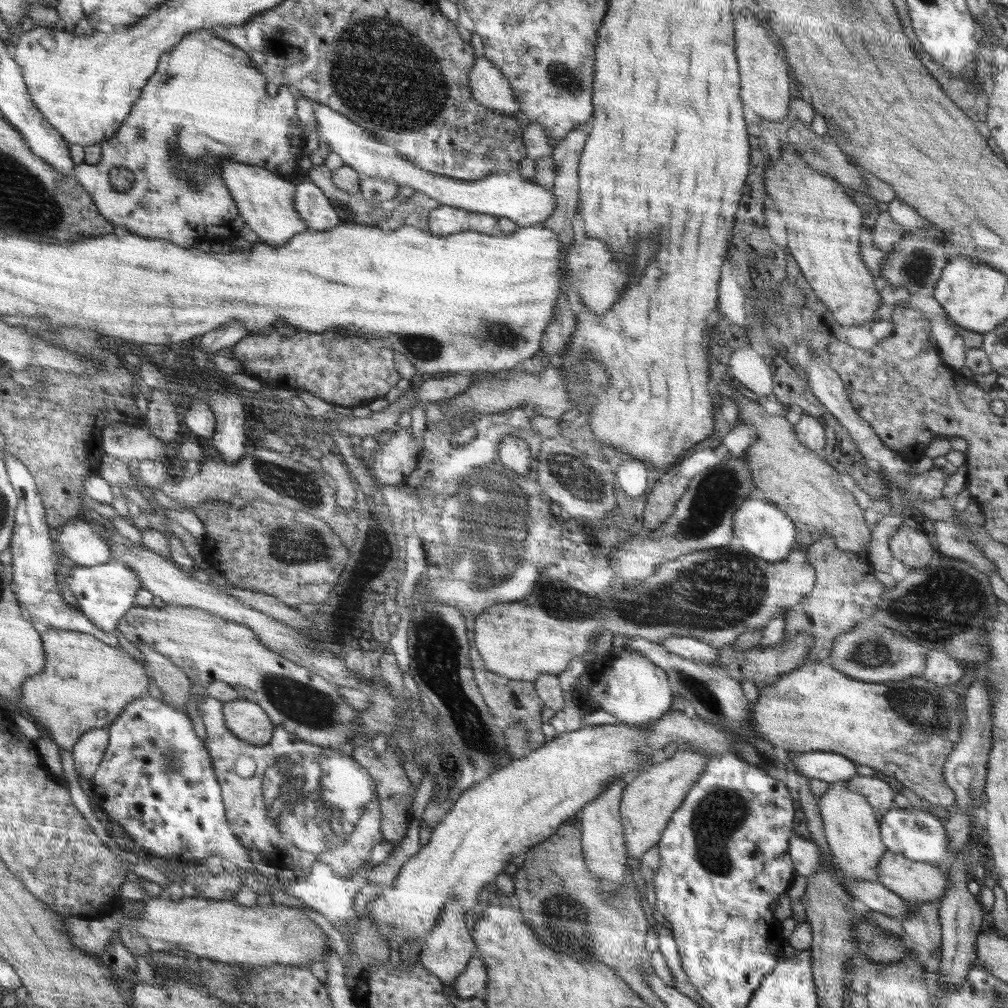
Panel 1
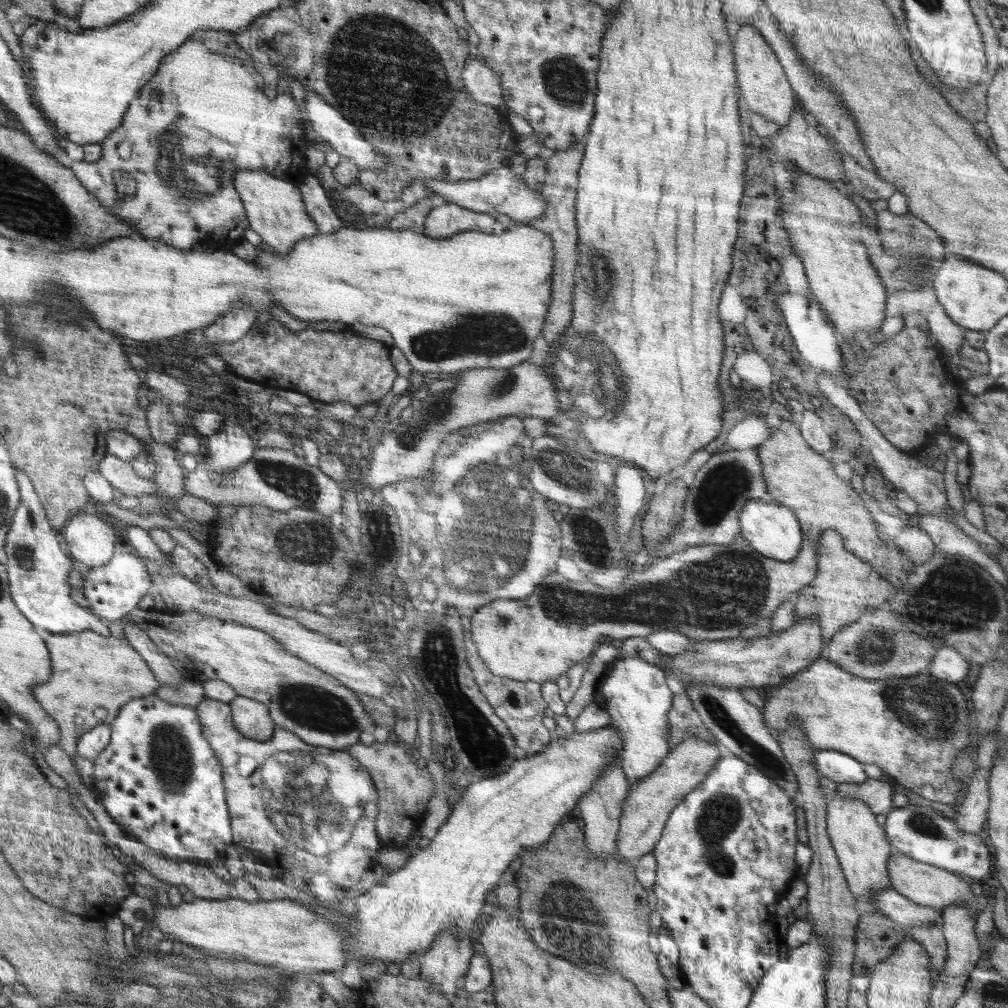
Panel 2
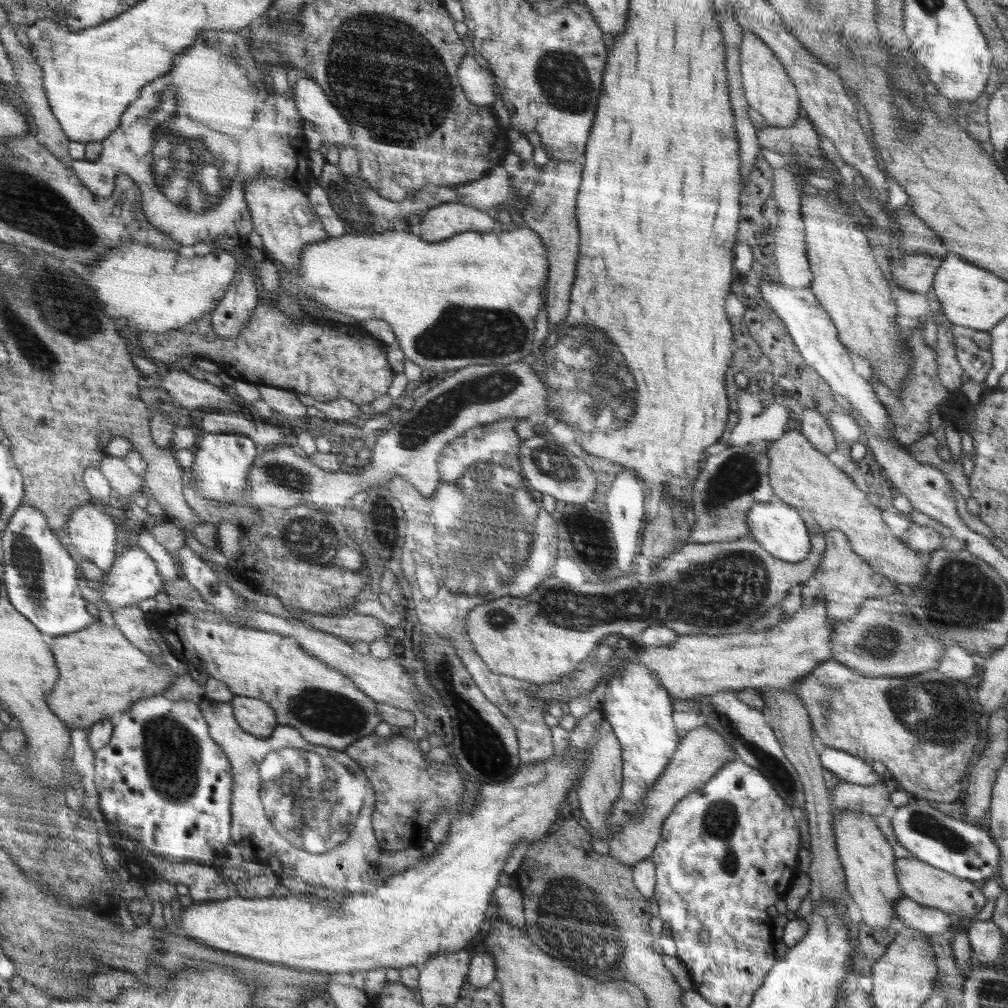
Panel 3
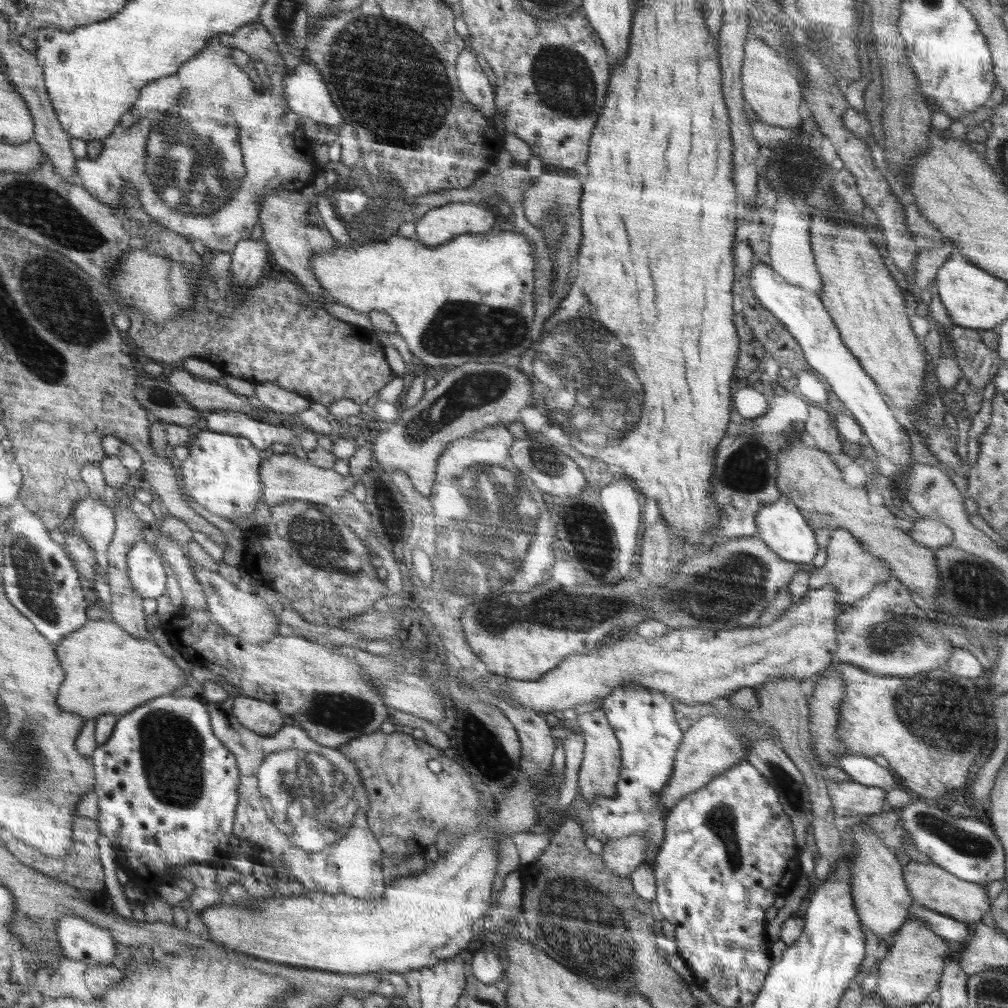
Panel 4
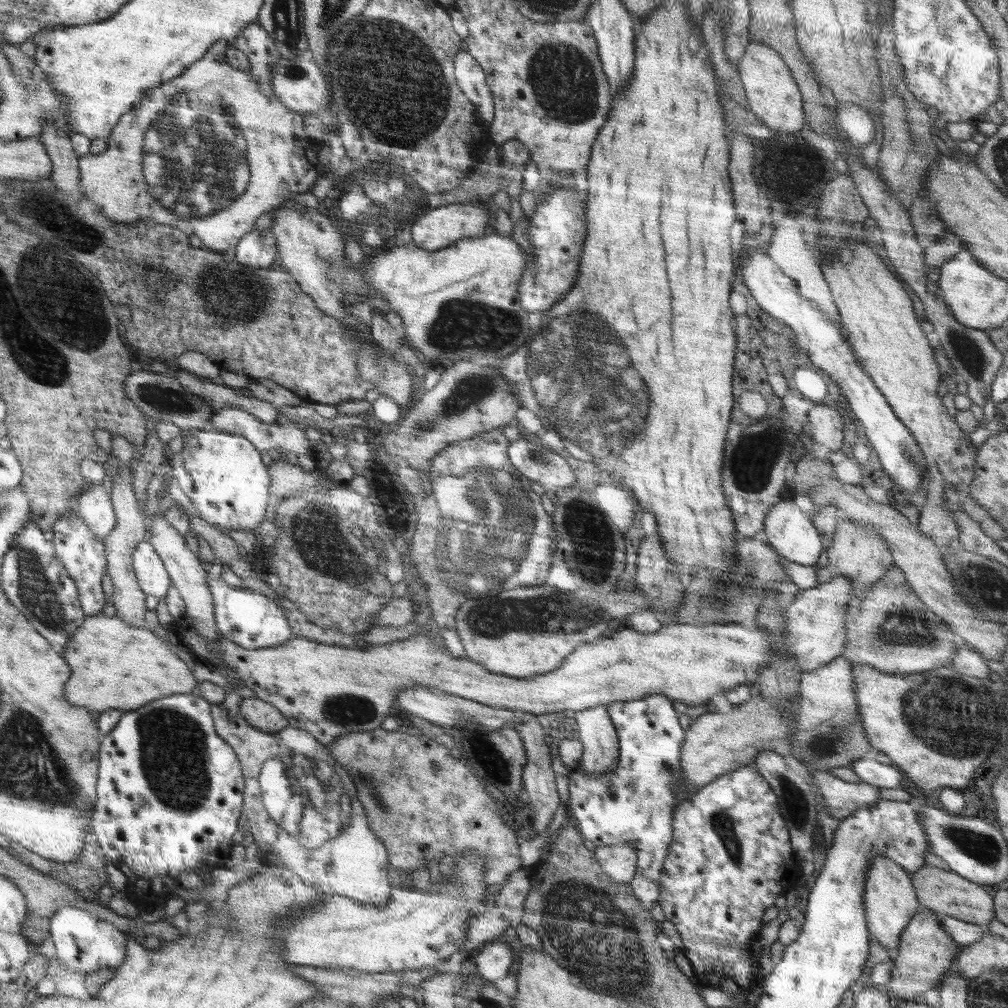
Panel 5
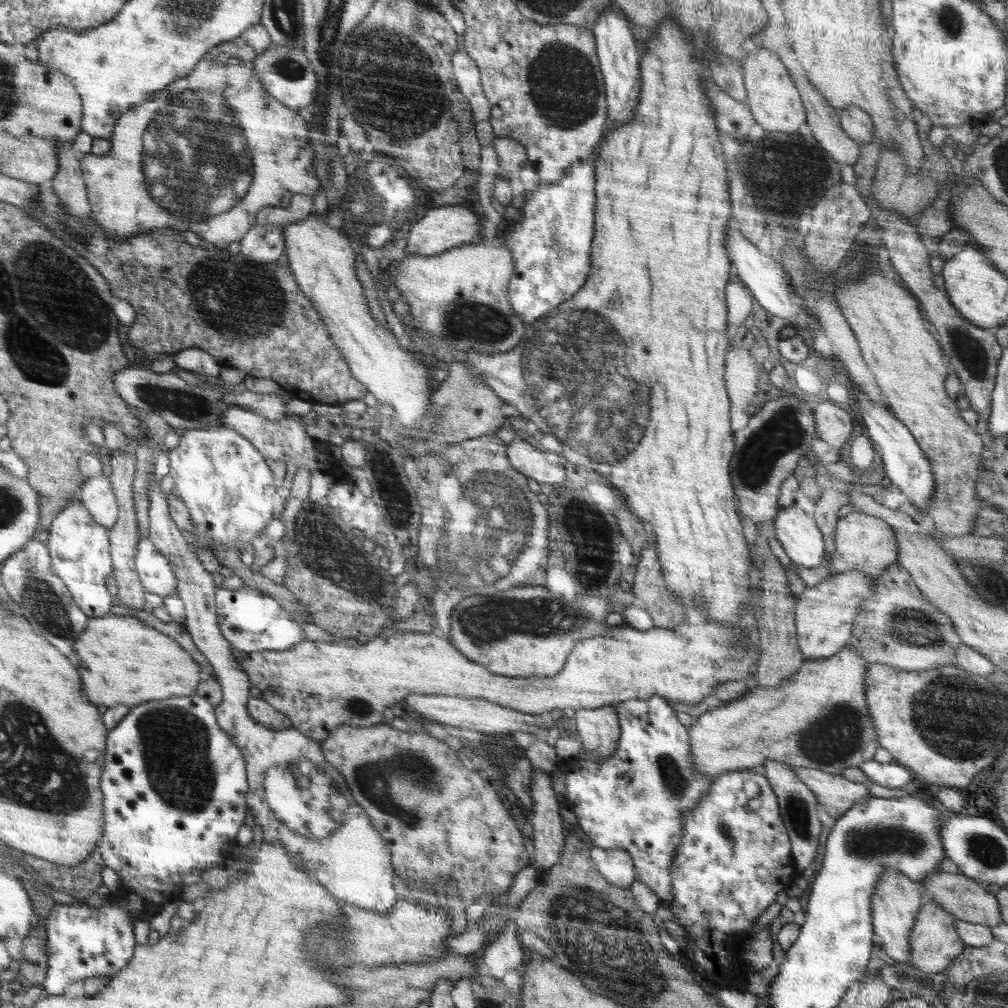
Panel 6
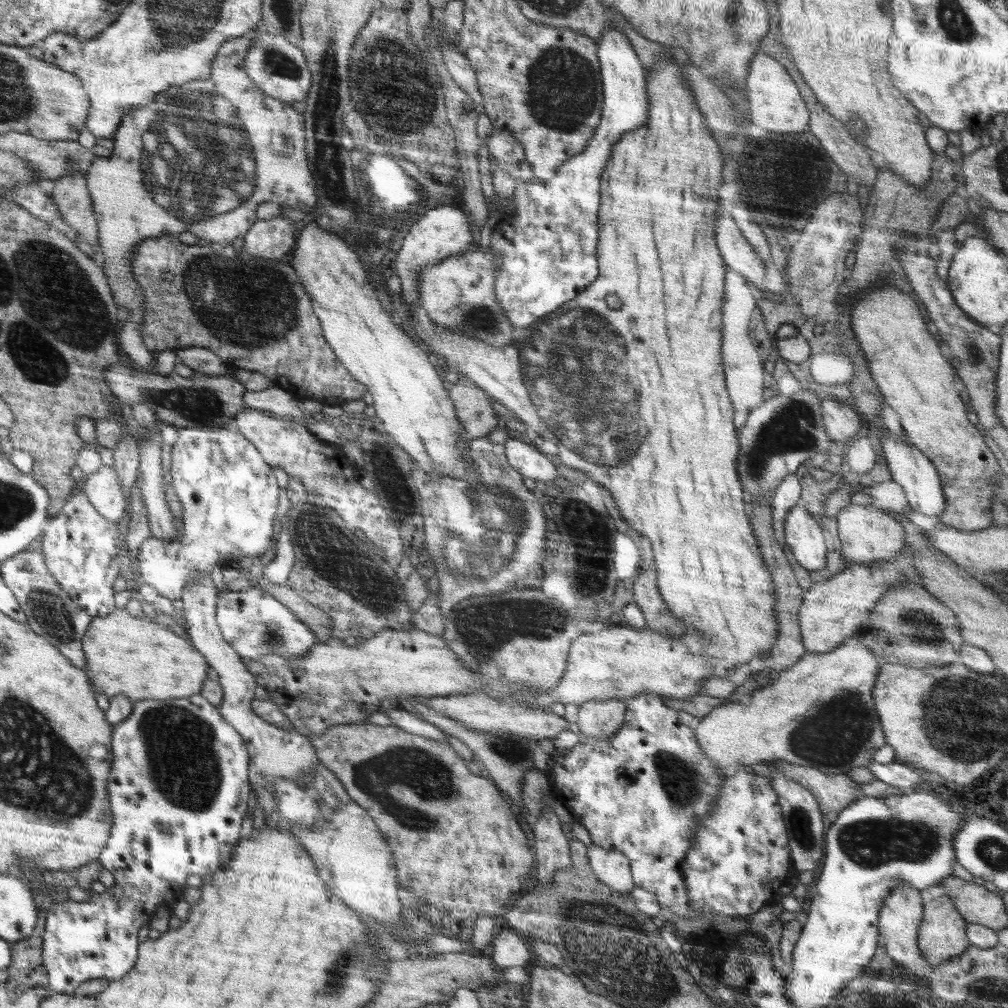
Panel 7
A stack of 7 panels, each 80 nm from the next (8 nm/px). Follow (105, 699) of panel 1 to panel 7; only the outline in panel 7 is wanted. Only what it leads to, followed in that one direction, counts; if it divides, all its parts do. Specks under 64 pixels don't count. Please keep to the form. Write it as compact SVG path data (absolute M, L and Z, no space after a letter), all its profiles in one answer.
M126 609L114 610L105 617L94 617L93 624L89 626L84 636L84 650L86 654L86 671L90 672L90 682L94 686L94 692L102 692L108 700L112 700L118 694L126 694L132 702L132 706L140 700L186 698L198 694L204 688L206 679L206 660L201 652L190 646L190 640L182 640L170 630L164 628L164 624L154 624L146 617L130 615Z

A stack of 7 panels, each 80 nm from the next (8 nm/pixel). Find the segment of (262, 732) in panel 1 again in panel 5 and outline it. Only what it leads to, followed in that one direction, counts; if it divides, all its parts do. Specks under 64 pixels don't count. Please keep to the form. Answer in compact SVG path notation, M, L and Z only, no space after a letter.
M258 697L245 698L241 704L241 712L246 723L270 735L290 726L289 720L276 707Z

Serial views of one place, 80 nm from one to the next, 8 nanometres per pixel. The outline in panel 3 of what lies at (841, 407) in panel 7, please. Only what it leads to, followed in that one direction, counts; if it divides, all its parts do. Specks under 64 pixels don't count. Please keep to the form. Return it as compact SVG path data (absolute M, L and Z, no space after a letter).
M817 408L806 409L801 420L801 433L810 445L826 455L837 450L838 436L830 427L828 419Z

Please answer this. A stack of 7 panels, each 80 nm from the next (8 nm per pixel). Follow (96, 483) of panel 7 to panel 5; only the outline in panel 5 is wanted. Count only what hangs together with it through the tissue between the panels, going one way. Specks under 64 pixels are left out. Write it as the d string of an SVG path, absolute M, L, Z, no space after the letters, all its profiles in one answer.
M102 482L89 484L75 499L73 509L75 515L89 526L93 534L97 534L97 538L105 539L117 524L112 498Z

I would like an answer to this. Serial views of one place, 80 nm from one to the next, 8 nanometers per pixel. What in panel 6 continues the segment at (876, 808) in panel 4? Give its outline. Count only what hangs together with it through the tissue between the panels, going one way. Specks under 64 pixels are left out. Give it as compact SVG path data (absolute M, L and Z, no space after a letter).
M800 767L794 772L824 805L832 818L840 818L859 800L871 796L870 784L856 783L841 776L814 768Z

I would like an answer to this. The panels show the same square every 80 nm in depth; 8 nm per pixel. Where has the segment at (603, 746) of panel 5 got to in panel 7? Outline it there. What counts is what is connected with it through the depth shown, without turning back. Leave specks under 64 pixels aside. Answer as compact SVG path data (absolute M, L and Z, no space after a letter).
M589 700L579 706L575 729L585 738L609 738L622 725L627 700Z

